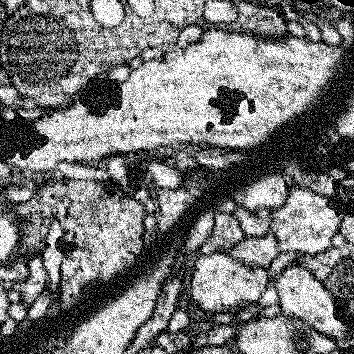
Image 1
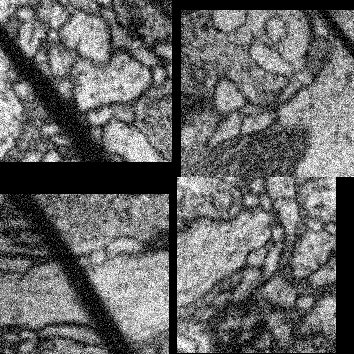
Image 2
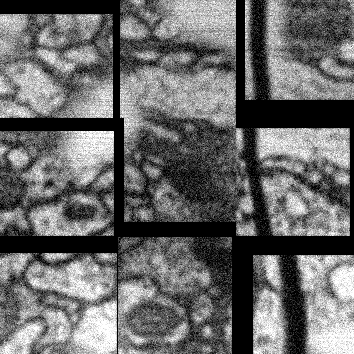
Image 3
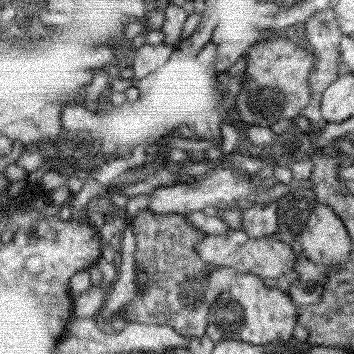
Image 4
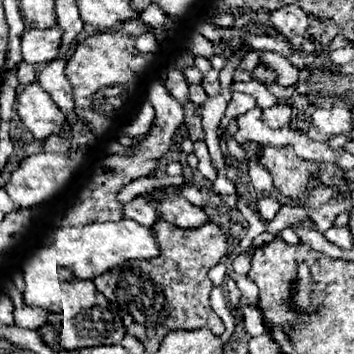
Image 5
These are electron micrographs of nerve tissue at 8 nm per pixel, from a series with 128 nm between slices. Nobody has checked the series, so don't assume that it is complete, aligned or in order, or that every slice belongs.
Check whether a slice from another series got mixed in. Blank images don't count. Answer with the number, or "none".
none

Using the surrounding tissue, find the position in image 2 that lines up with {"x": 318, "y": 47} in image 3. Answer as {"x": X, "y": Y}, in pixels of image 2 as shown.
{"x": 34, "y": 242}

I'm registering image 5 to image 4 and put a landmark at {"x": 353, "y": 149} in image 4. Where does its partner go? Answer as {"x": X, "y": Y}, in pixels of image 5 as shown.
{"x": 22, "y": 146}

